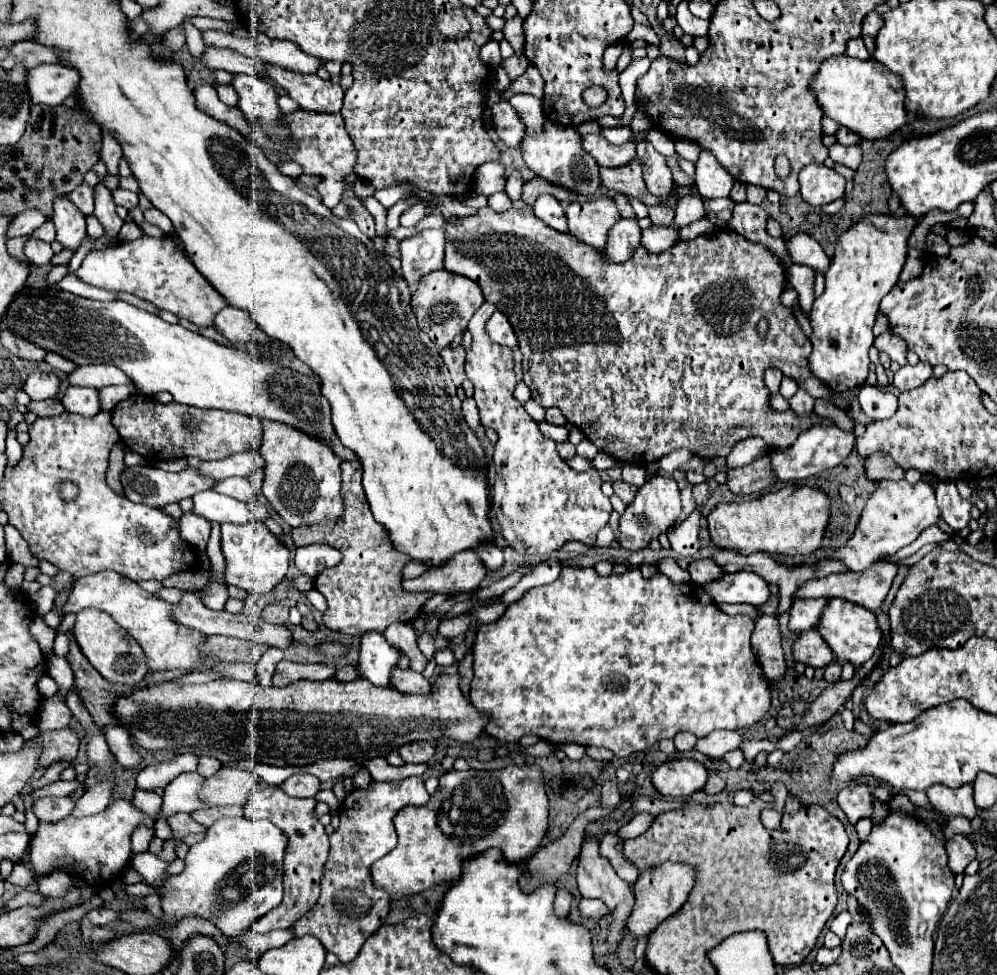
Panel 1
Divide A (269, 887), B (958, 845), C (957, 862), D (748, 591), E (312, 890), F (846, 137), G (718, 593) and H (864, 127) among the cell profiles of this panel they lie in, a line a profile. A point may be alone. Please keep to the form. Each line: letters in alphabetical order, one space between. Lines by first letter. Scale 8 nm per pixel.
A
B C
D G
E
F
H

